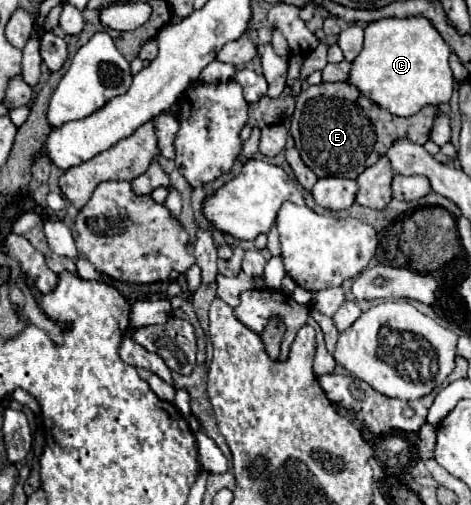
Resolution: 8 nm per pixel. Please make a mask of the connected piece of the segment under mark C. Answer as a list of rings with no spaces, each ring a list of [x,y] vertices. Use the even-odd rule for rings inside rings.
[[[423,16],[383,18],[365,28],[365,46],[353,60],[349,82],[391,114],[413,116],[427,104],[449,102],[453,92],[449,56],[451,48],[431,20]]]

